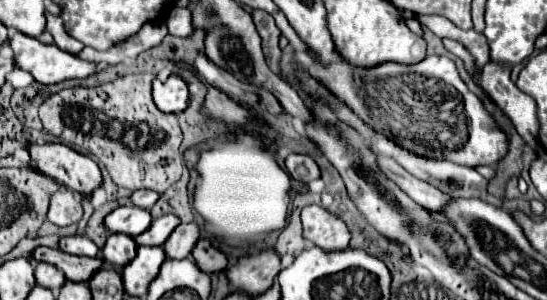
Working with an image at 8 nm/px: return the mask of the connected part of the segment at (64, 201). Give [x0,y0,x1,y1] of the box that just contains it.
[48,188,82,226]

